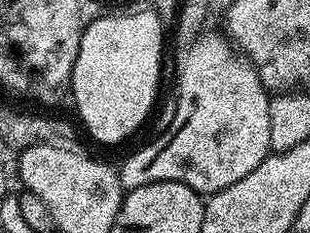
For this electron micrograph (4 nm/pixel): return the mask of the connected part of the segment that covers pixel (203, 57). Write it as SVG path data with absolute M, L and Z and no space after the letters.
M224 33L198 34L187 47L185 54L177 62L177 107L173 119L162 138L154 140L150 146L137 150L122 166L119 166L121 185L126 191L139 188L143 184L156 182L178 182L202 196L217 194L223 188L231 188L238 180L243 180L271 153L271 101L270 91L259 80L257 70L244 54L238 52Z

